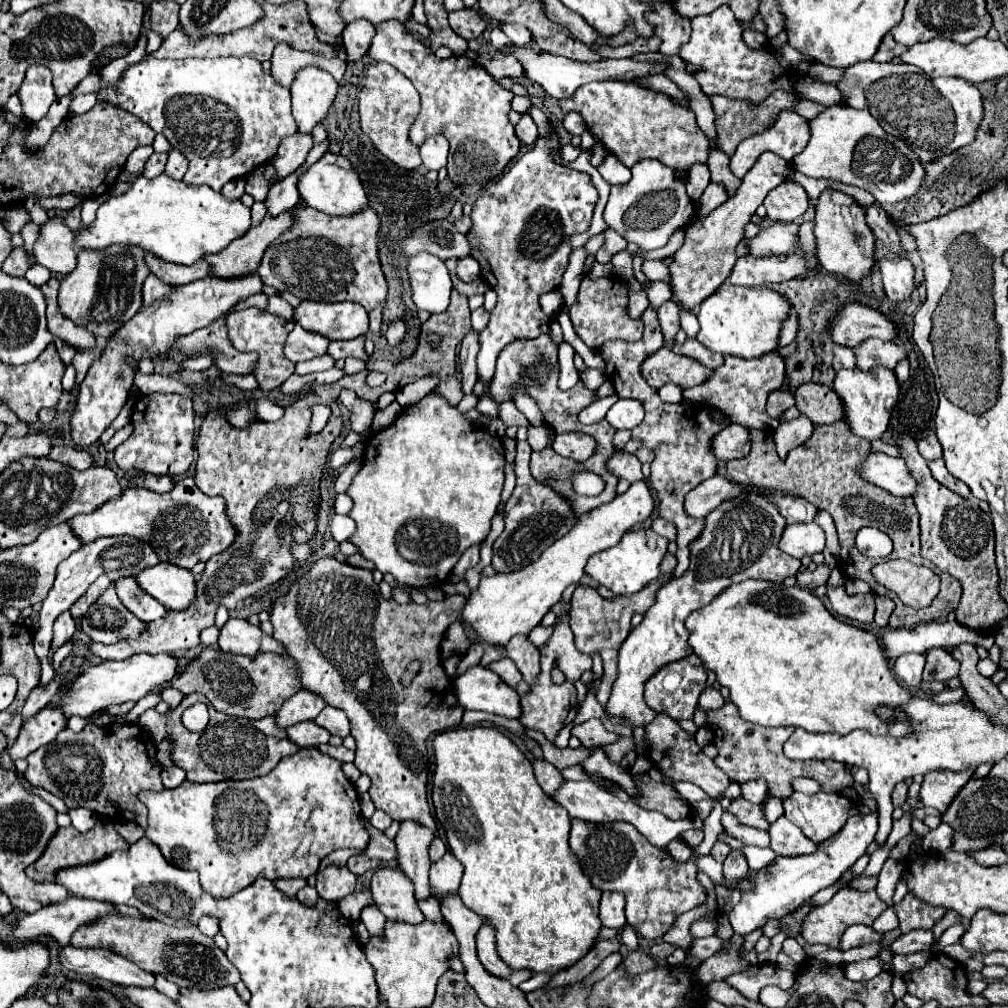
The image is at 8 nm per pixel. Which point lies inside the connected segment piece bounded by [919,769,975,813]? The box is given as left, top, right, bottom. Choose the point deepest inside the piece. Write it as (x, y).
(937, 790)

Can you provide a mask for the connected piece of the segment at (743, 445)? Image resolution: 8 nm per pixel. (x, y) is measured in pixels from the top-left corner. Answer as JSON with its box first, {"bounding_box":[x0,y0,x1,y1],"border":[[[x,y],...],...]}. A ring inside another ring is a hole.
{"bounding_box":[713,423,751,463],"border":[[[731,423],[727,429],[723,429],[715,439],[713,439],[713,453],[721,463],[727,463],[731,459],[741,459],[749,453],[751,449],[751,439],[749,439],[749,427]]]}

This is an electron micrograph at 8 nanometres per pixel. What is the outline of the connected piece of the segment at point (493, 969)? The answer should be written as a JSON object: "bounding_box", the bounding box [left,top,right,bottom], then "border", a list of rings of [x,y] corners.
{"bounding_box":[477,925,533,985],"border":[[[483,925],[477,933],[477,955],[479,955],[479,961],[483,963],[483,967],[495,975],[495,977],[501,977],[501,979],[507,979],[511,985],[519,985],[523,981],[527,981],[533,973],[527,971],[527,969],[519,969],[519,971],[513,971],[511,967],[507,967],[499,955],[497,955],[497,949],[495,949],[495,931],[489,927],[489,925]]]}

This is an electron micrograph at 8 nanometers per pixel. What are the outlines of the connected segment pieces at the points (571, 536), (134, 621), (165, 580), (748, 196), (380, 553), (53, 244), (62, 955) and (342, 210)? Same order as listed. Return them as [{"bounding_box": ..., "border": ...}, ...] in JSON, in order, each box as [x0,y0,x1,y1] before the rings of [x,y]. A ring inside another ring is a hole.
[{"bounding_box":[461,481,655,645],"border":[[[645,481],[633,483],[623,495],[617,495],[611,503],[601,505],[585,513],[577,525],[561,539],[557,539],[541,557],[515,571],[497,573],[493,577],[481,577],[481,583],[471,591],[465,607],[461,609],[461,623],[469,625],[475,633],[475,643],[479,645],[507,645],[507,641],[517,633],[529,633],[541,623],[545,613],[561,599],[561,593],[571,583],[579,583],[585,563],[593,553],[617,545],[625,531],[643,523],[655,511],[655,499]]]},{"bounding_box":[81,583,145,643],"border":[[[115,583],[109,585],[109,589],[91,605],[91,609],[81,619],[81,629],[91,641],[97,641],[97,643],[117,643],[121,639],[135,639],[143,627],[145,623],[139,621],[131,611],[127,611],[125,605],[119,601],[115,593]]]},{"bounding_box":[135,563,195,609],"border":[[[171,563],[147,567],[135,575],[135,581],[139,581],[139,587],[167,609],[187,609],[195,599],[193,573]]]},{"bounding_box":[669,151,791,309],"border":[[[765,151],[759,157],[759,161],[745,173],[733,197],[729,197],[715,211],[711,211],[705,217],[699,217],[687,227],[685,243],[675,253],[675,261],[669,267],[669,275],[671,275],[669,285],[673,289],[673,297],[679,307],[695,309],[731,275],[731,269],[737,261],[735,247],[745,237],[743,227],[751,221],[751,215],[763,203],[767,193],[785,181],[789,171],[791,171],[791,165],[785,159],[781,159],[775,153]]]},{"bounding_box":[347,391,505,589],"border":[[[431,391],[419,403],[415,403],[411,407],[405,407],[403,413],[397,417],[397,421],[391,427],[387,427],[387,429],[371,435],[367,439],[363,465],[361,465],[359,473],[353,477],[353,481],[351,481],[349,489],[347,489],[347,495],[353,499],[353,507],[349,511],[349,517],[357,523],[355,533],[347,541],[353,543],[357,547],[357,551],[365,559],[373,561],[381,573],[391,573],[395,577],[395,581],[399,581],[399,583],[403,583],[407,587],[423,589],[427,585],[439,585],[439,581],[443,583],[449,577],[451,569],[455,567],[455,563],[459,561],[459,557],[463,555],[465,549],[485,541],[485,535],[491,529],[491,519],[493,519],[493,515],[497,511],[497,505],[501,501],[503,481],[505,481],[505,457],[503,457],[501,439],[489,435],[489,431],[485,427],[473,425],[473,421],[467,419],[463,413],[459,413],[457,407],[447,405],[447,401],[443,401],[443,397],[435,397],[435,391]]]},{"bounding_box":[33,217,77,275],"border":[[[57,217],[41,227],[39,239],[33,247],[35,263],[47,267],[51,273],[67,275],[77,265],[77,253],[73,247],[73,233]]]},{"bounding_box":[59,945,155,987],"border":[[[67,945],[59,951],[59,963],[77,975],[93,975],[121,985],[151,987],[155,981],[151,973],[109,949],[81,949]]]},{"bounding_box":[297,153,367,215],"border":[[[325,153],[317,163],[309,165],[297,179],[297,189],[305,205],[319,209],[329,215],[351,215],[367,207],[367,193],[361,185],[357,171],[353,165],[343,157],[335,153]]]}]

